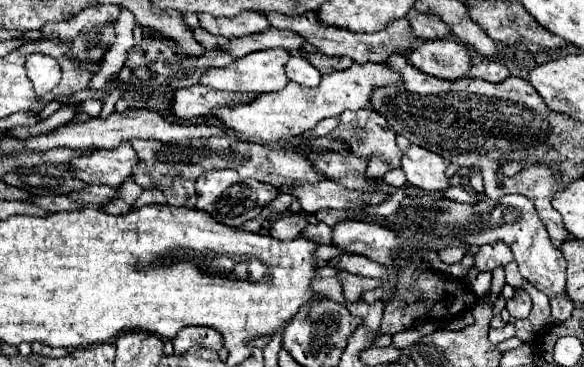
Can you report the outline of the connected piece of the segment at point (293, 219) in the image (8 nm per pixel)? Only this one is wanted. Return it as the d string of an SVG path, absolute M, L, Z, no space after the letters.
M296 213L296 215L286 215L278 221L274 221L274 225L270 227L270 235L278 237L280 241L292 241L296 237L302 235L302 229L308 227L308 221L304 215Z

